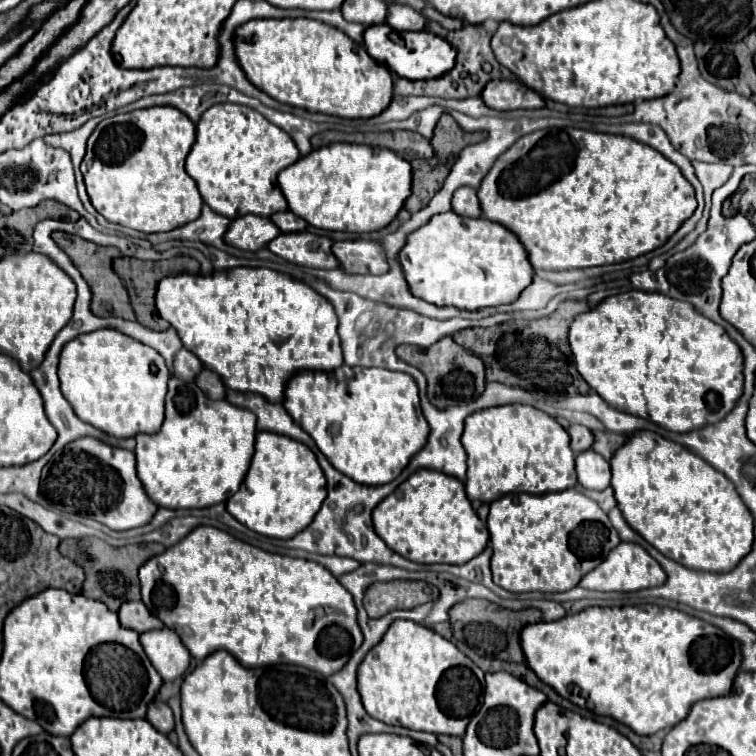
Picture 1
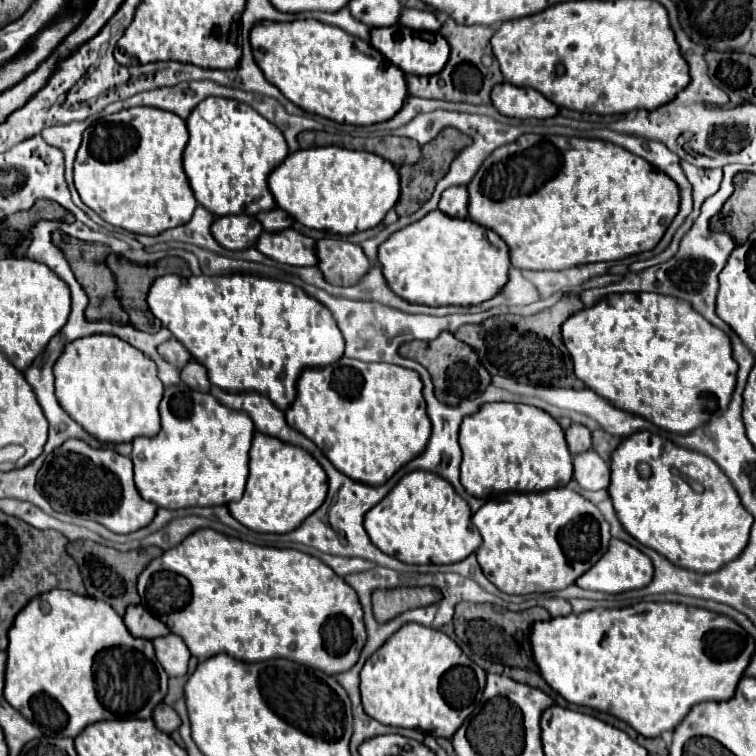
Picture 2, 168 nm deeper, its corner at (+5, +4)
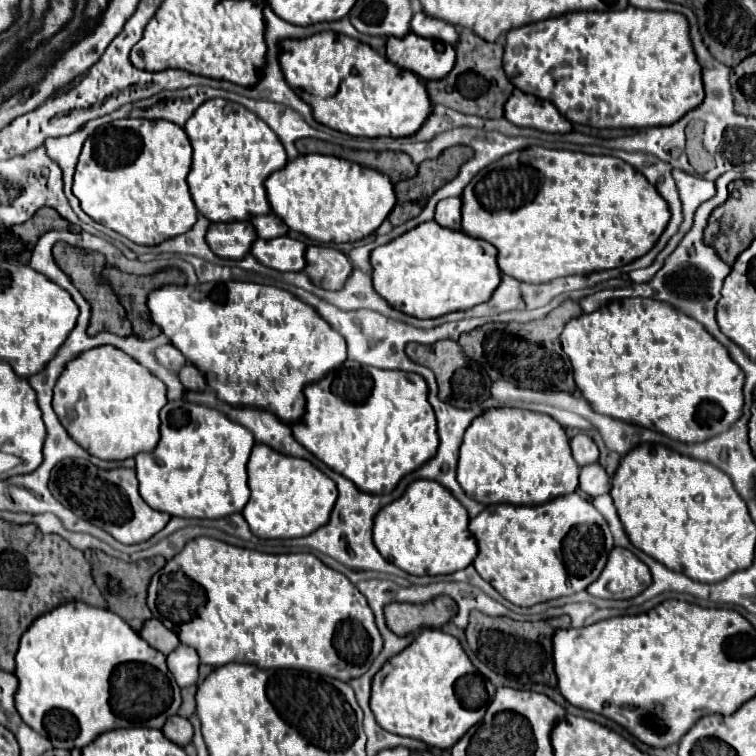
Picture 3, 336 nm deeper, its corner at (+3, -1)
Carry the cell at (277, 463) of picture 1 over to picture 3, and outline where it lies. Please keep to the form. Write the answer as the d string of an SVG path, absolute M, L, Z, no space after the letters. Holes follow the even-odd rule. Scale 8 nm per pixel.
M257 444L251 452L247 472L251 500L247 502L243 516L255 536L259 538L307 536L329 520L329 514L337 500L337 486L309 460L285 456L271 450L269 446Z

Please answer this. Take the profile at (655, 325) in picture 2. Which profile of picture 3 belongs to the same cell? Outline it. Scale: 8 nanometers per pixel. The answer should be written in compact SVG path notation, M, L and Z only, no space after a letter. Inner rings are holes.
M651 298L615 300L591 314L581 314L567 322L561 334L563 352L573 364L579 390L593 410L601 414L635 422L651 430L669 434L679 442L703 442L727 430L741 418L743 408L743 372L729 358L725 346L717 342L699 322L683 316L673 306Z

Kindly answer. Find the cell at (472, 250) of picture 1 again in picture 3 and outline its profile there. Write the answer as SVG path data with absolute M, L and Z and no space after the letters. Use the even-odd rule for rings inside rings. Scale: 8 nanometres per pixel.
M435 220L419 224L417 228L401 234L399 238L383 244L371 252L373 286L397 310L415 318L437 318L457 310L469 310L491 298L501 284L501 270L497 266L497 250L485 240L471 238L463 232L439 226Z

